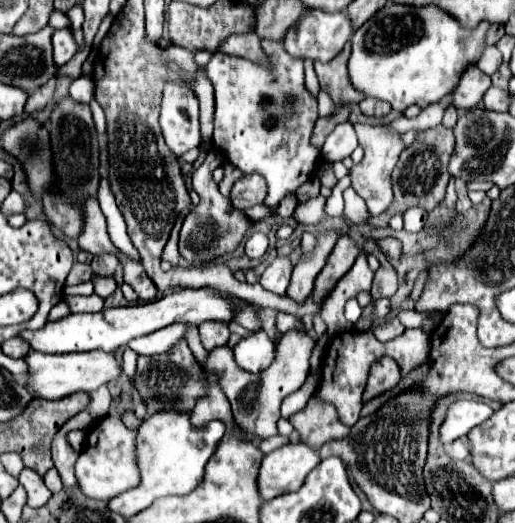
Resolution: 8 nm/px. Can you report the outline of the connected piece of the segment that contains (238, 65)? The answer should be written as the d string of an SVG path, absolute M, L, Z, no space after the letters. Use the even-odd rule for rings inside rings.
M261 41L261 45L267 55L281 55L279 61L273 59L271 69L217 51L213 53L211 61L203 67L203 73L215 89L215 129L211 137L215 151L221 151L227 157L227 161L239 167L241 171L247 171L247 167L255 167L255 173L261 175L269 187L263 203L277 207L289 191L297 191L305 181L309 181L309 175L313 177L317 161L321 157L321 149L309 145L309 137L317 121L317 99L313 99L305 89L301 59L287 55L281 41Z

